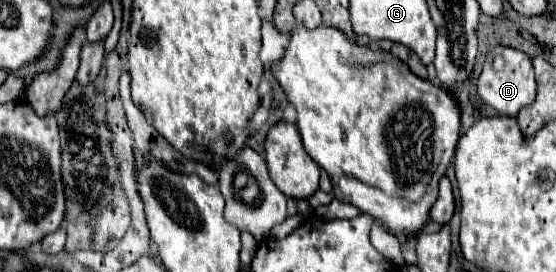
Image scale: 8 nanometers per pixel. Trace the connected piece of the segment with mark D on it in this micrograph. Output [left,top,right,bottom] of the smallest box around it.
[476,47,536,117]

